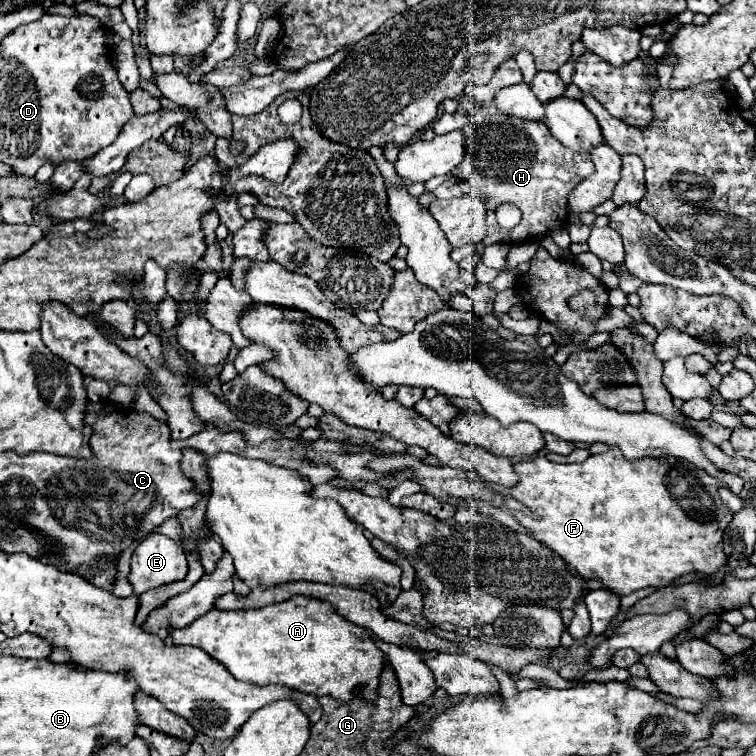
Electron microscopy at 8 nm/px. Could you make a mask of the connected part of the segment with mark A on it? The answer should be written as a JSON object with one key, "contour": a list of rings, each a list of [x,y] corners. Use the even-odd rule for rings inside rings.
{"contour":[[[293,596],[287,602],[269,604],[263,608],[249,610],[211,610],[199,620],[191,622],[187,628],[171,630],[175,646],[195,646],[205,650],[213,660],[223,664],[237,680],[251,684],[283,684],[313,696],[331,696],[339,702],[351,702],[359,696],[365,702],[375,702],[379,676],[383,670],[383,652],[375,646],[371,634],[363,628],[357,628],[345,620],[335,608],[321,600],[311,600],[305,596]]]}

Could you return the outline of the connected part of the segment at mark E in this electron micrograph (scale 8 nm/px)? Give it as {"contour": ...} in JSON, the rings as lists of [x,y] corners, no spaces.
{"contour":[[[149,534],[131,558],[127,580],[133,586],[133,594],[141,596],[147,590],[183,580],[185,576],[187,560],[179,542],[161,534]]]}

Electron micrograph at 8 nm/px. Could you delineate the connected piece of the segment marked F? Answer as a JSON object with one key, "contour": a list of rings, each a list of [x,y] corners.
{"contour":[[[619,448],[589,456],[581,464],[557,464],[545,456],[535,456],[515,464],[515,472],[521,480],[515,488],[507,490],[507,494],[537,514],[537,522],[525,522],[537,540],[545,542],[587,580],[595,578],[617,596],[627,596],[641,588],[669,586],[685,574],[715,574],[727,562],[723,552],[723,526],[731,522],[731,512],[719,498],[723,482],[715,480],[715,488],[703,484],[711,494],[711,508],[683,510],[667,488],[671,470],[673,466],[667,458],[641,458],[629,462]]]}

